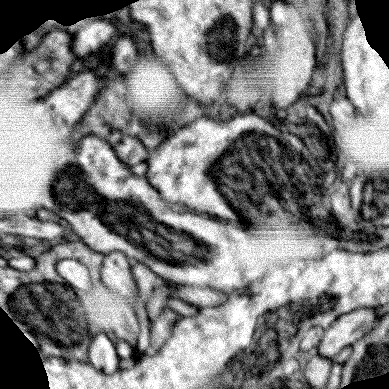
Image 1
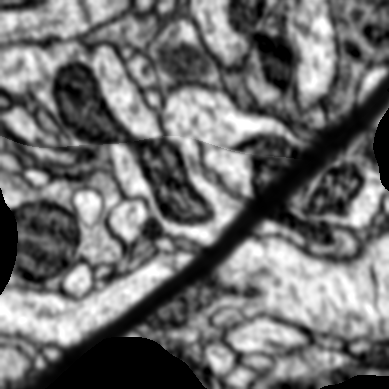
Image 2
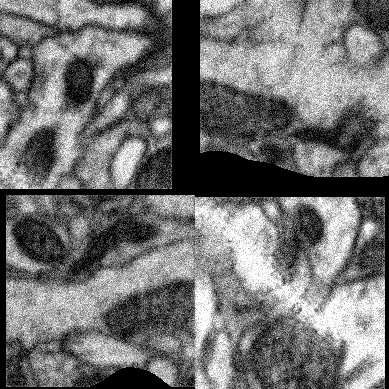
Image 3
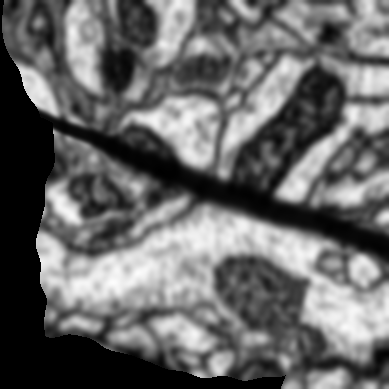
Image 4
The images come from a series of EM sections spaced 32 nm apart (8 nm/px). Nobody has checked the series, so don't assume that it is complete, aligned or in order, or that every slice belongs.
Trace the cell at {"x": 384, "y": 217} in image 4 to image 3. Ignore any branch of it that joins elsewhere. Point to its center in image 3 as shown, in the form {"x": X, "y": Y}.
{"x": 157, "y": 126}

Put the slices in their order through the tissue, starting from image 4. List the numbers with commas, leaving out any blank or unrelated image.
4, 2, 1, 3

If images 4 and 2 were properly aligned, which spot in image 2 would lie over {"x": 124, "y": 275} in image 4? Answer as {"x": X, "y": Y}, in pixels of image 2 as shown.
{"x": 322, "y": 294}

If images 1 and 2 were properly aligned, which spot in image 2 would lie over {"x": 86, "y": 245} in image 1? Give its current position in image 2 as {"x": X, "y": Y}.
{"x": 116, "y": 178}

